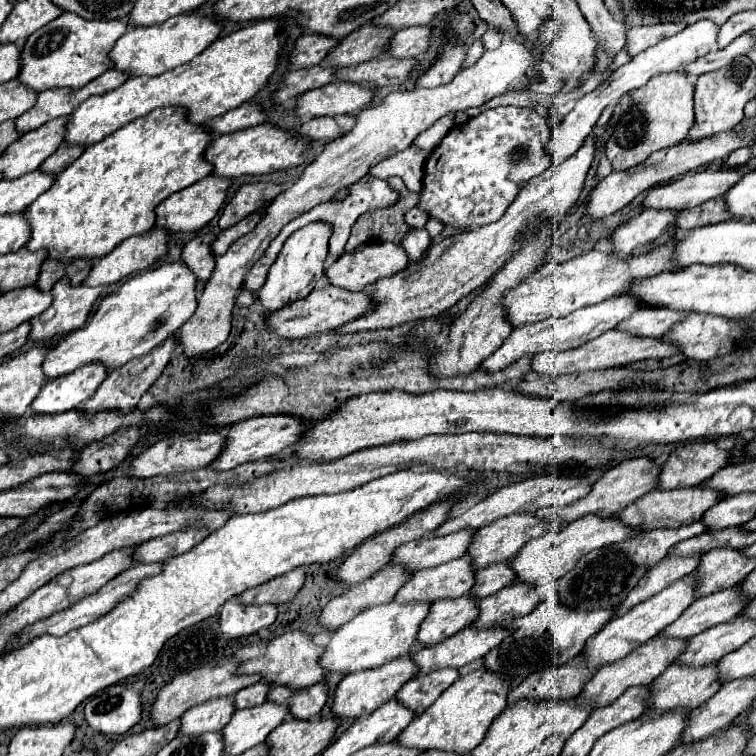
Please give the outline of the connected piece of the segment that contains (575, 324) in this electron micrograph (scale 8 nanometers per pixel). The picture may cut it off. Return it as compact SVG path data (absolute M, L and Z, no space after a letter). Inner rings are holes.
M618 295L612 299L606 299L598 305L590 305L590 307L582 307L566 317L558 317L558 319L544 319L540 323L526 323L524 327L514 327L512 333L508 335L508 339L502 343L502 347L498 351L494 351L486 361L482 361L482 367L486 371L500 371L504 369L508 363L518 361L524 355L534 355L534 353L542 353L542 351L568 351L568 349L576 349L586 341L596 339L598 335L602 335L604 331L616 329L624 319L628 319L628 315L632 315L634 311L644 309L644 305L632 297L632 295Z

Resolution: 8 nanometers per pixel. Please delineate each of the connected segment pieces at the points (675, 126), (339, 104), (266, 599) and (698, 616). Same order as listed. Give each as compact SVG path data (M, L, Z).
M684 71L656 75L656 79L650 79L644 87L622 95L606 125L606 155L612 161L614 171L630 169L648 159L654 151L678 145L694 123L692 95L694 83L684 75Z
M330 83L316 91L306 91L296 101L298 117L334 117L358 113L372 99L372 89L356 83Z
M298 567L286 575L274 577L258 587L252 587L248 591L244 591L242 595L238 595L238 601L246 603L246 605L280 605L290 601L302 587L304 583L304 567Z
M736 587L700 597L672 625L658 633L658 637L690 639L692 635L698 635L714 625L732 621L744 609L744 605L746 601Z

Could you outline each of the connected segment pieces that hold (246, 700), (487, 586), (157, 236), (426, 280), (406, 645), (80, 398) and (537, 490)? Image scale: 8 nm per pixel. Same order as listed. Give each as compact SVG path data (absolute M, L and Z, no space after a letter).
M254 683L254 685L248 685L246 689L240 689L232 701L234 701L234 707L236 709L244 709L244 707L252 707L252 705L258 705L258 703L264 703L266 701L266 693L268 693L270 685L266 683Z
M502 561L490 567L484 567L480 571L476 571L474 575L474 587L470 589L470 597L474 599L482 599L488 597L500 589L504 589L506 585L510 585L514 579L512 569L510 569L510 561Z
M150 229L144 235L136 235L120 243L112 253L104 255L94 263L88 277L82 281L84 287L102 287L118 283L146 267L166 253L168 233Z
M588 137L580 151L576 151L576 155L572 155L560 165L552 165L552 169L530 179L524 191L520 191L520 195L514 199L512 207L508 207L508 211L502 215L502 219L442 241L434 241L428 249L428 255L424 255L424 263L412 263L408 269L376 281L372 285L372 291L368 293L372 295L372 311L368 315L362 315L360 319L354 319L352 323L346 323L344 327L334 329L334 333L356 333L382 327L396 327L408 321L434 317L450 309L458 299L482 287L494 275L494 271L498 271L498 267L506 263L506 259L518 249L516 237L524 231L530 219L548 217L550 223L560 223L560 219L580 197L592 157L594 139Z
M396 601L376 605L360 613L348 623L358 623L358 637L356 631L350 625L342 625L340 629L334 631L332 641L324 649L320 657L320 667L328 673L356 673L356 671L366 671L366 669L376 669L392 659L400 659L404 655L410 655L414 643L416 643L416 633L420 623L424 621L430 605L428 603L404 603L398 605Z
M88 363L88 367L80 367L80 371L74 371L72 375L52 379L52 383L46 383L34 399L32 411L62 413L68 409L76 409L96 393L106 375L108 371L104 371L100 363Z
M554 473L538 475L538 477L532 477L532 479L526 479L526 481L520 481L520 483L498 489L494 495L490 495L488 499L476 503L474 507L470 507L460 517L442 523L434 531L434 537L444 537L444 535L450 535L450 533L456 533L460 529L480 529L482 525L488 525L488 523L492 523L492 521L496 521L500 517L514 515L514 513L534 513L534 511L538 511L542 507L552 507L552 505L554 507L564 507L564 505L572 503L574 499L584 497L590 491L590 487L592 485L582 477L562 477L562 475L554 475Z

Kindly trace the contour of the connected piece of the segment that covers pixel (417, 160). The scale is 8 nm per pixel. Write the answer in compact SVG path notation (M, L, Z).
M408 147L402 153L396 153L394 157L384 159L382 163L374 165L370 169L370 175L378 179L388 179L390 175L402 177L406 187L410 191L420 191L422 187L422 175L424 175L424 163L426 163L428 153L418 149L418 147Z

